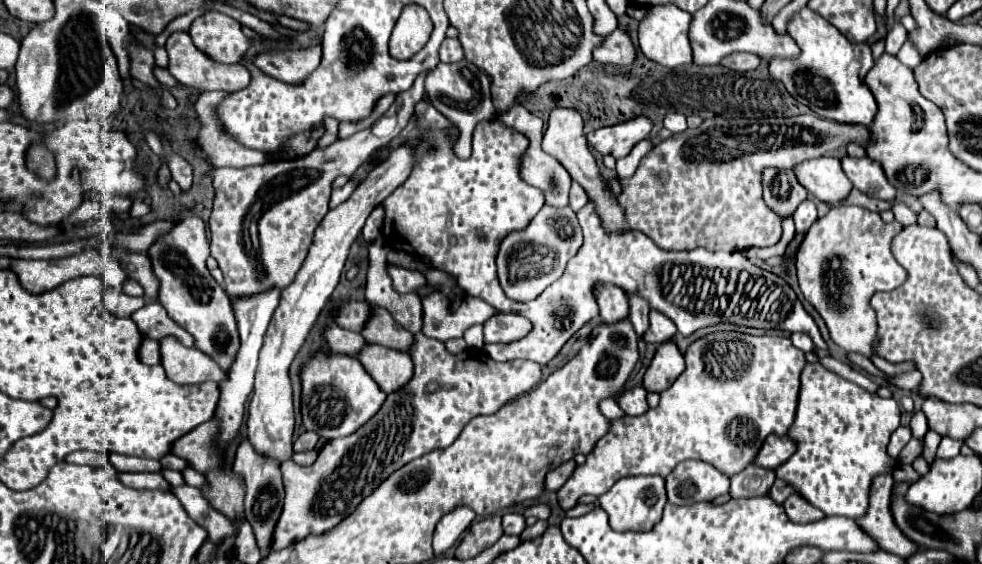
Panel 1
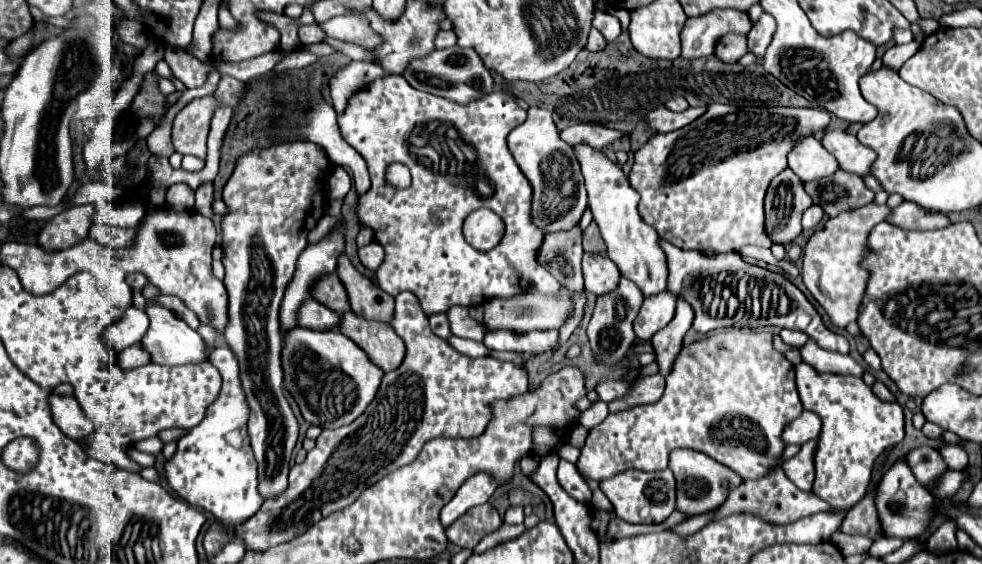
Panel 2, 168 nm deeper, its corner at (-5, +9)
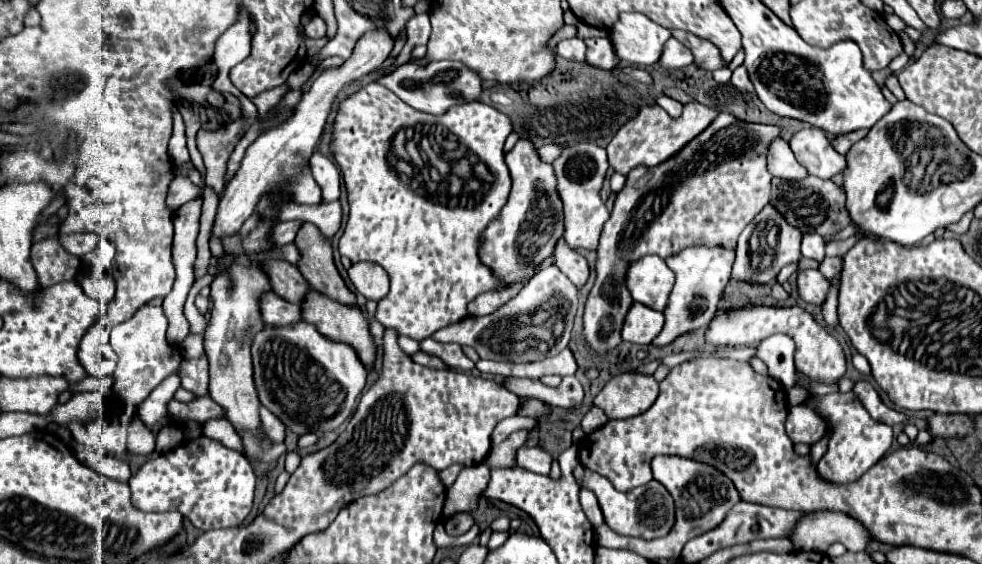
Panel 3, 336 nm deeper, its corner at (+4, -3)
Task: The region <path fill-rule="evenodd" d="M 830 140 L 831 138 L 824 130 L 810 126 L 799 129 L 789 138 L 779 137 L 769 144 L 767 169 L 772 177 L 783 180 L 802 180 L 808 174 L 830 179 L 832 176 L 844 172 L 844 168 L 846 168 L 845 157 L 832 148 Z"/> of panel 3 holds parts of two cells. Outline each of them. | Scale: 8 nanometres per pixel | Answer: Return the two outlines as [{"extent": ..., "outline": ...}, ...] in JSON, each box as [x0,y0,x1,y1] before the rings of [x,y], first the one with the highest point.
[{"extent":[787,126,846,179],"outline":[[[810,126],[799,129],[798,132],[792,133],[787,138],[797,162],[807,169],[809,175],[823,179],[830,179],[832,176],[844,172],[844,168],[846,168],[845,157],[832,148],[830,140],[831,138],[827,136],[824,130]]]},{"extent":[767,137,808,180],"outline":[[[783,137],[769,144],[767,169],[772,177],[783,180],[802,180],[808,175],[807,169],[795,159],[787,138]]]}]

